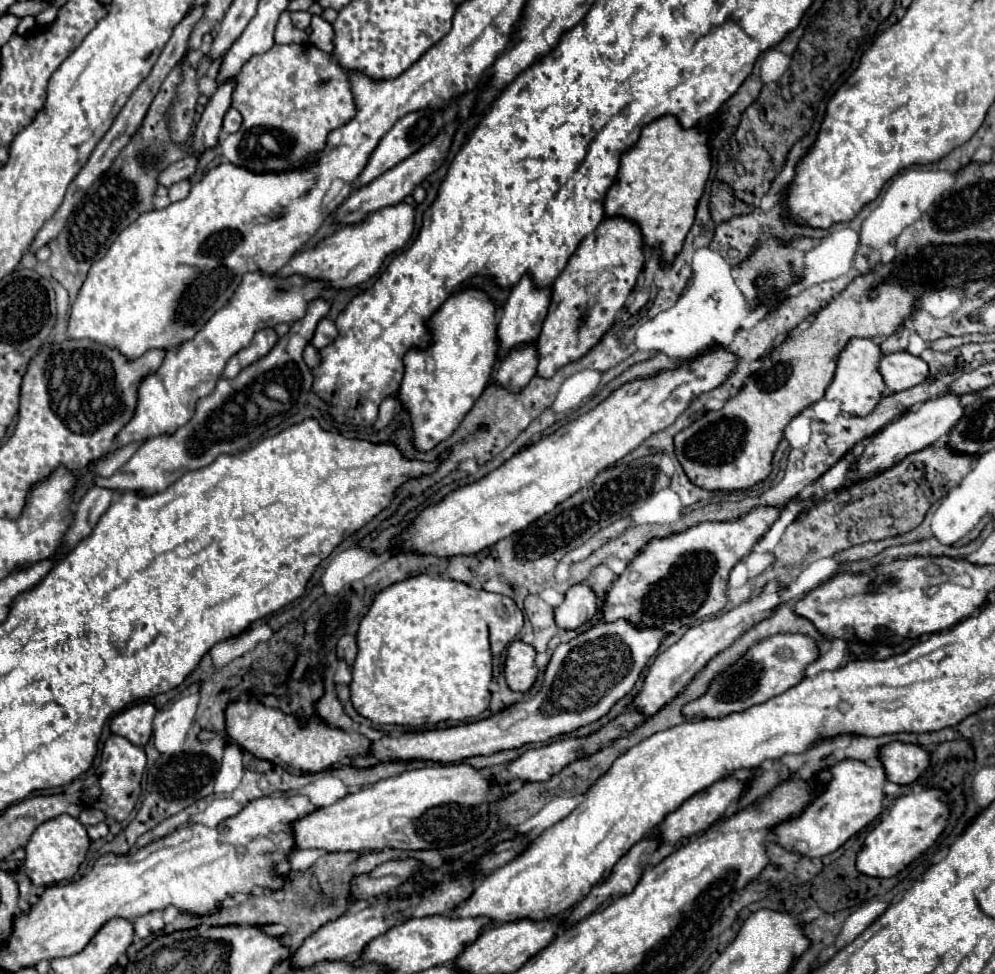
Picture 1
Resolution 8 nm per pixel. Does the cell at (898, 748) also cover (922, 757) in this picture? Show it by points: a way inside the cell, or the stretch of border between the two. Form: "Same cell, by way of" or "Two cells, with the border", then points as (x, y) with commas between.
Same cell, by way of (921, 756)

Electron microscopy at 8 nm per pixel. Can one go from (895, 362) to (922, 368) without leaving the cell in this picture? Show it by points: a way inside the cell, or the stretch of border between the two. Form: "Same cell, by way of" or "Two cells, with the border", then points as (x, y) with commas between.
Same cell, by way of (909, 361)

